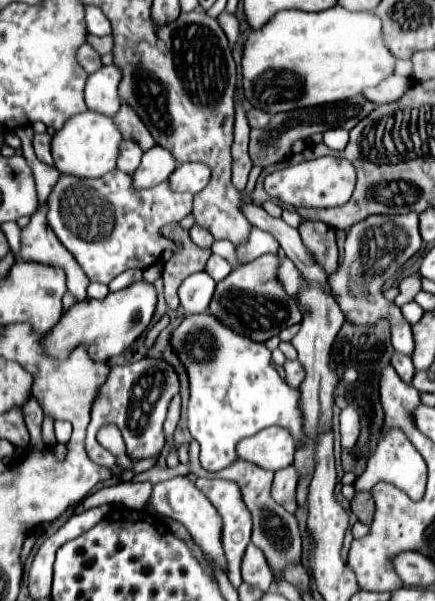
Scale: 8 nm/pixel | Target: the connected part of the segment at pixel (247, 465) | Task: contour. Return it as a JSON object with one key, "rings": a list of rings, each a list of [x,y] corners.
{"rings":[[[191,441],[189,445],[189,463],[179,463],[175,469],[165,469],[165,479],[175,477],[175,475],[195,475],[195,477],[207,477],[207,479],[229,479],[235,481],[241,487],[243,501],[253,515],[253,535],[251,541],[265,553],[271,569],[283,571],[287,563],[295,563],[301,559],[301,535],[297,527],[297,519],[293,513],[287,513],[273,497],[271,497],[271,483],[273,483],[273,471],[261,469],[259,465],[253,465],[251,461],[237,459],[235,465],[229,465],[223,471],[211,473],[205,471],[199,463],[199,443]]]}

